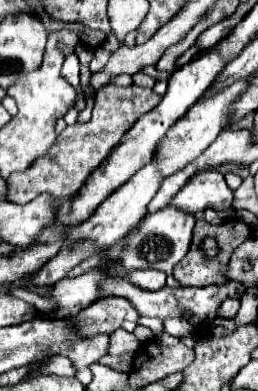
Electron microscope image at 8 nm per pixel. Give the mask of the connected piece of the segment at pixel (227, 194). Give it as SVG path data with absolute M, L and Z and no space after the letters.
M204 170L194 174L182 190L170 200L168 206L174 206L182 212L196 214L200 210L212 208L222 212L232 212L234 192L224 182L224 176L218 170Z

